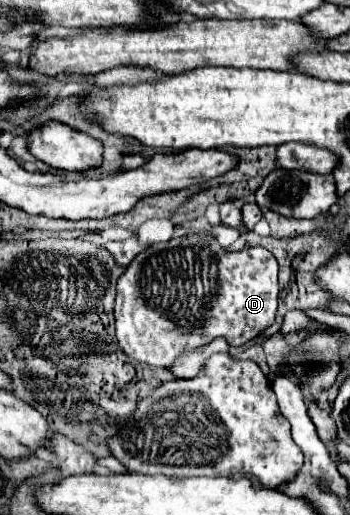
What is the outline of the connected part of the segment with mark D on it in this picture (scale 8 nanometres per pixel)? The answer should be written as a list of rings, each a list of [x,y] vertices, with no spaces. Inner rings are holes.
[[[209,233],[203,235],[185,235],[185,237],[177,237],[177,239],[169,239],[167,243],[155,243],[151,245],[147,251],[139,253],[133,263],[125,269],[125,273],[121,275],[121,279],[117,281],[117,297],[115,297],[115,333],[117,333],[117,341],[119,347],[123,349],[123,353],[139,363],[145,365],[153,365],[153,367],[171,367],[175,363],[177,357],[187,355],[189,351],[195,351],[207,343],[211,343],[217,337],[225,337],[227,343],[231,347],[241,347],[249,341],[253,341],[255,337],[261,335],[261,331],[265,331],[267,327],[273,325],[275,321],[275,313],[277,313],[277,295],[279,295],[279,283],[277,283],[277,263],[275,257],[271,255],[271,251],[267,251],[265,247],[251,247],[251,249],[243,249],[239,253],[229,253],[225,251],[217,239]]]

